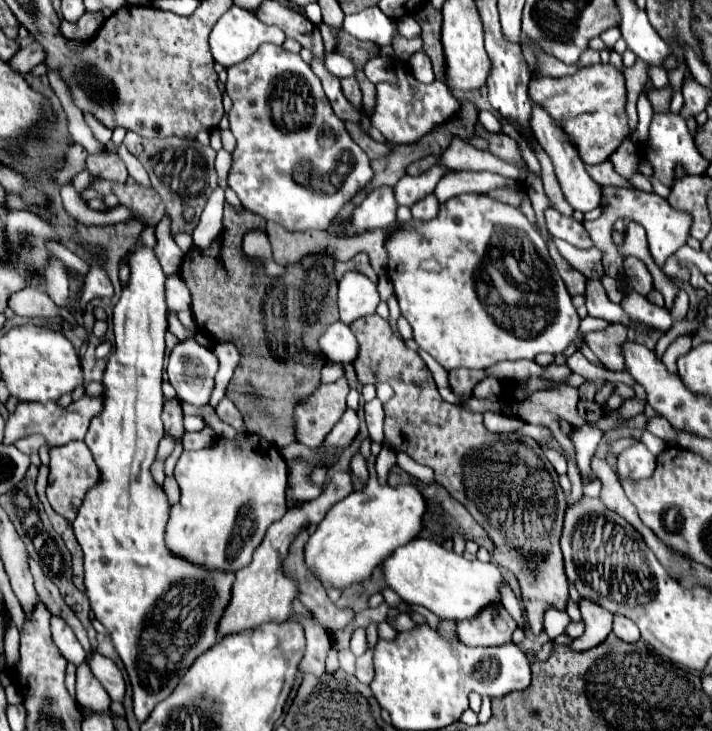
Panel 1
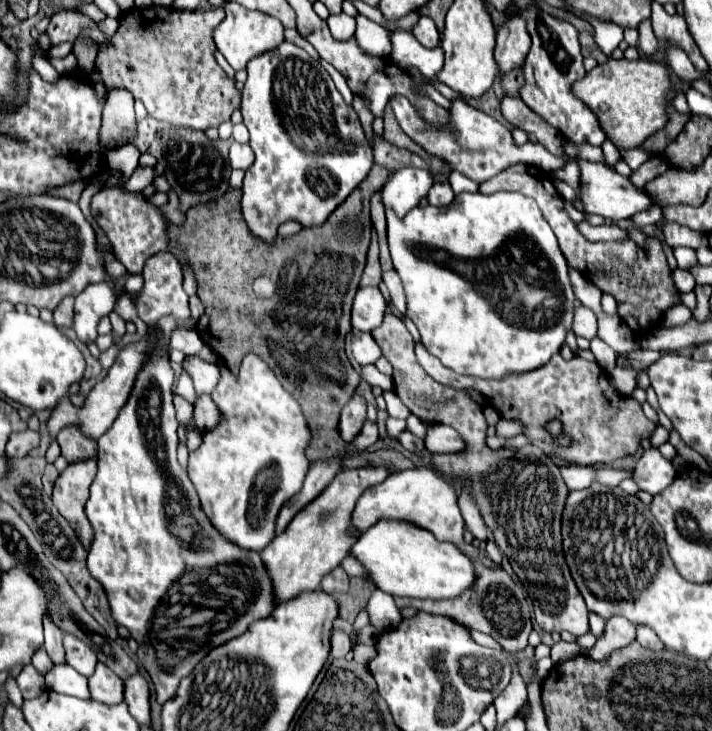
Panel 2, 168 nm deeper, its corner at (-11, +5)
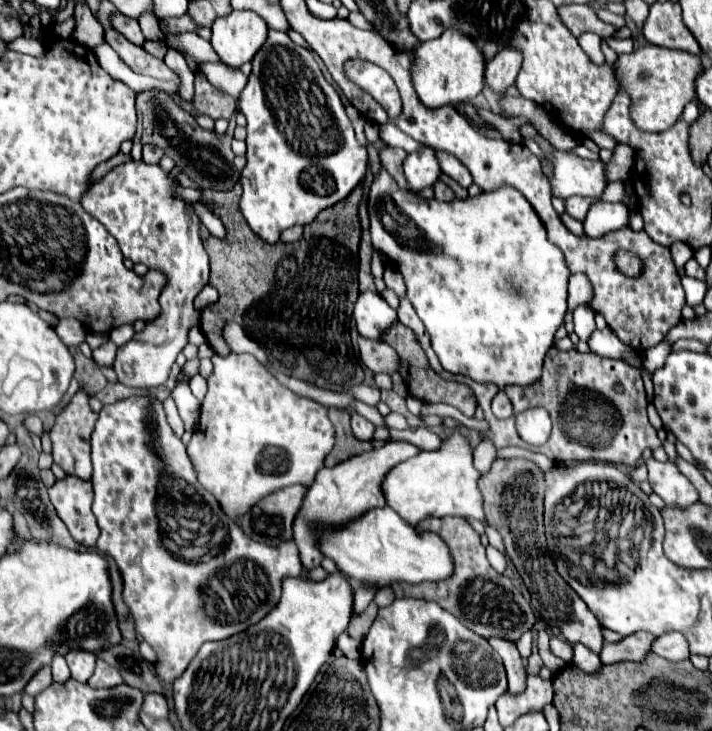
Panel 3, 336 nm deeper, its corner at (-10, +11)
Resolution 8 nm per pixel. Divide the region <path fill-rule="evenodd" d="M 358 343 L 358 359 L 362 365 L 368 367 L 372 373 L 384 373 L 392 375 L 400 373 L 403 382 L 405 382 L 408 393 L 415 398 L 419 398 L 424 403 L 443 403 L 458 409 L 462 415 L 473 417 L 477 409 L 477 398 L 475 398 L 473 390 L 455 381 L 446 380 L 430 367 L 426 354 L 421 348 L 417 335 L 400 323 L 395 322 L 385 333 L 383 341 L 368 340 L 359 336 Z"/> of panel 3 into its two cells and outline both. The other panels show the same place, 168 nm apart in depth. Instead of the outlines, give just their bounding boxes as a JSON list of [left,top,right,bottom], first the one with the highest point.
[[383,322,477,417],[357,336,399,375]]

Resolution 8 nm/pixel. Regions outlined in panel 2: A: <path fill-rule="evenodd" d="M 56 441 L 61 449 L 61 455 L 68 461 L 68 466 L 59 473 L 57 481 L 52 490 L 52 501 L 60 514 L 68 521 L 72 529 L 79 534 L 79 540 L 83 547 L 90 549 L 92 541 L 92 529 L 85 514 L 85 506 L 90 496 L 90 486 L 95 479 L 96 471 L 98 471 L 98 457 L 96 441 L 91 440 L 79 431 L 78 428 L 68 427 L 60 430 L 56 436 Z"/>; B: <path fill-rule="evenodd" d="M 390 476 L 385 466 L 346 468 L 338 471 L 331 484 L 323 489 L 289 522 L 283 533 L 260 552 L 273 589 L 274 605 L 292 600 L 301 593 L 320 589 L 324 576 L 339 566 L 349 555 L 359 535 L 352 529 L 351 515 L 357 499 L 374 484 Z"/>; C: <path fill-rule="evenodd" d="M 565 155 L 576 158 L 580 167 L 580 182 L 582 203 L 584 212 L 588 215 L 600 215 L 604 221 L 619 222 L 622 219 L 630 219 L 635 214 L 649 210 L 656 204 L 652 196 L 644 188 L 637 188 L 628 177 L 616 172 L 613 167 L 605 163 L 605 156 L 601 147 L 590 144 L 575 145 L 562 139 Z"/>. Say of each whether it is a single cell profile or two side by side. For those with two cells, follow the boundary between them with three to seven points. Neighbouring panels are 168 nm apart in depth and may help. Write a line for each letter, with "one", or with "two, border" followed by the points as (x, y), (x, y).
A: two, border (95, 456), (92, 454), (89, 457), (83, 457), (68, 463)
B: one
C: two, border (577, 159), (584, 158), (604, 163)

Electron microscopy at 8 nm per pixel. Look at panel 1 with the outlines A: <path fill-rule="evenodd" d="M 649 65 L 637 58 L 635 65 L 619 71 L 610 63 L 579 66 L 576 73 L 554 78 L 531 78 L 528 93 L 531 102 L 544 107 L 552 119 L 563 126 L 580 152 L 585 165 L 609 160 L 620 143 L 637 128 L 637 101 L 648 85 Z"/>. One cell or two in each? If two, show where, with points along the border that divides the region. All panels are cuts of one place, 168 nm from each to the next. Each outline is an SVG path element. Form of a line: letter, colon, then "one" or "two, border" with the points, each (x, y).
A: two, border (623, 71), (626, 90), (625, 109), (628, 119), (627, 124), (631, 132)

